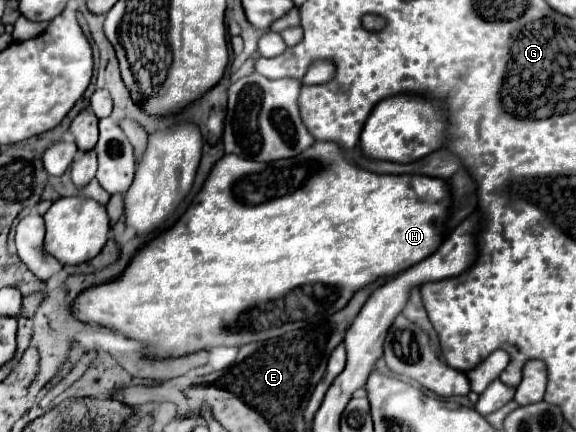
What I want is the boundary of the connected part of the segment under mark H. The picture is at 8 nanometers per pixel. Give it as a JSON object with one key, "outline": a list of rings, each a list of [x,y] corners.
{"outline":[[[316,142],[296,158],[288,160],[276,160],[270,164],[246,160],[236,154],[222,156],[210,170],[202,190],[194,196],[186,212],[164,232],[160,232],[156,238],[146,242],[128,262],[126,270],[104,284],[86,288],[78,294],[72,306],[72,316],[80,322],[108,326],[122,336],[136,340],[142,344],[142,350],[152,360],[164,360],[164,358],[180,358],[188,356],[200,350],[216,348],[216,346],[242,346],[248,342],[262,342],[268,338],[278,338],[292,328],[298,328],[302,322],[314,318],[316,314],[334,314],[342,306],[348,304],[352,294],[360,290],[366,284],[376,282],[378,278],[392,276],[396,272],[404,272],[406,268],[418,264],[428,254],[432,254],[442,244],[442,228],[448,218],[450,208],[450,192],[446,188],[444,180],[430,178],[430,176],[418,176],[418,174],[372,174],[368,170],[362,170],[346,160],[344,152],[332,144],[332,142]]]}

